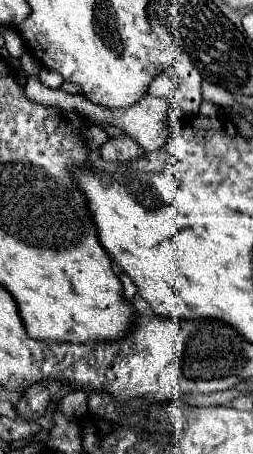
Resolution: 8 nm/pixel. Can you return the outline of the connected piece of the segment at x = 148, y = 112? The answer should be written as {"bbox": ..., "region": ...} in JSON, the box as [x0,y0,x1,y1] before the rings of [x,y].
{"bbox":[23,77,171,151],"region":[[[29,77],[27,83],[23,85],[23,95],[33,101],[33,103],[41,103],[41,105],[47,105],[47,107],[61,107],[65,111],[79,111],[85,119],[91,119],[95,125],[101,125],[101,127],[119,127],[121,131],[125,131],[131,139],[135,139],[143,151],[159,151],[161,147],[165,147],[169,135],[171,135],[171,129],[167,125],[167,101],[161,99],[161,97],[155,97],[155,95],[145,95],[141,101],[137,101],[135,105],[131,105],[129,109],[119,109],[119,111],[113,111],[113,109],[107,109],[103,105],[95,105],[91,103],[87,97],[83,95],[69,95],[61,89],[49,89],[41,83],[39,77]]]}

